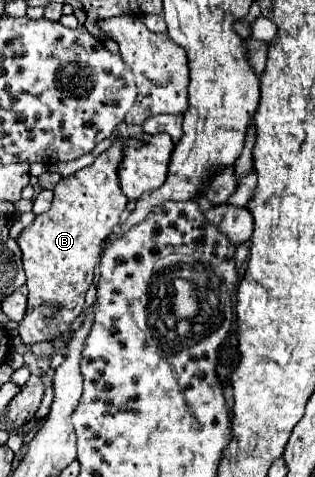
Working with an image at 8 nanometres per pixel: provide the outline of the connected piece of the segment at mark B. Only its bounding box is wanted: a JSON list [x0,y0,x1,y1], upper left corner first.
[19,139,127,345]

